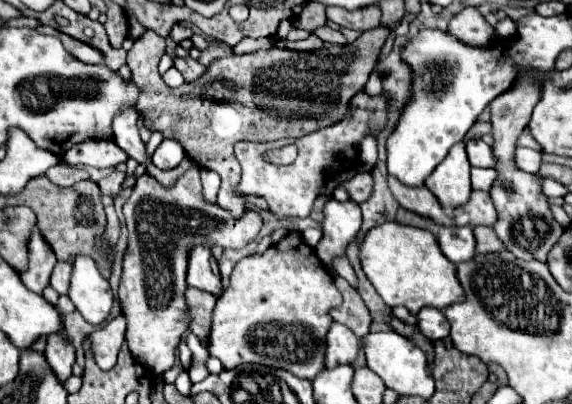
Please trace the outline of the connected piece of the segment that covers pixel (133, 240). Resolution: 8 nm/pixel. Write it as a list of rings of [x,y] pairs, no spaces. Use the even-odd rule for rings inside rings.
[[[198,170],[184,174],[172,188],[162,188],[154,178],[142,174],[124,204],[124,218],[128,226],[128,246],[122,258],[118,298],[128,320],[126,340],[130,352],[142,366],[154,374],[162,374],[174,366],[176,348],[182,334],[190,328],[184,292],[188,288],[186,270],[192,246],[240,250],[258,236],[262,218],[256,210],[244,210],[240,218],[234,218],[222,206],[206,202]]]

